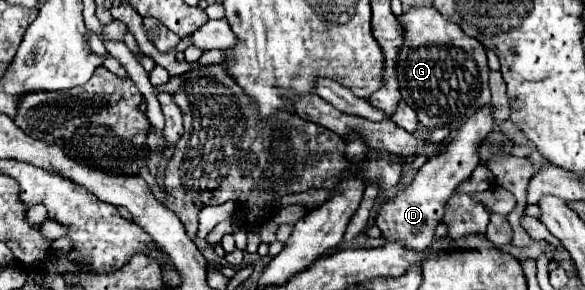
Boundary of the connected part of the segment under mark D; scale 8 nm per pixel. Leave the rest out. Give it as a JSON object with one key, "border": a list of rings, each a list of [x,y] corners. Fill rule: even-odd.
{"border":[[[490,105],[482,107],[458,129],[456,139],[446,145],[446,151],[442,155],[428,159],[416,171],[416,177],[410,187],[406,187],[404,191],[384,201],[384,205],[378,209],[378,215],[376,215],[376,225],[382,231],[382,237],[386,237],[388,241],[398,241],[402,247],[414,249],[414,251],[424,251],[430,247],[436,225],[442,221],[446,199],[450,199],[454,189],[462,181],[466,181],[476,169],[478,165],[476,147],[486,137],[486,133],[492,129],[492,125],[494,125],[492,107]]]}

